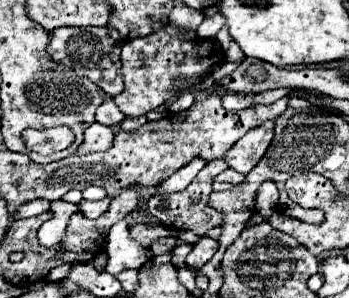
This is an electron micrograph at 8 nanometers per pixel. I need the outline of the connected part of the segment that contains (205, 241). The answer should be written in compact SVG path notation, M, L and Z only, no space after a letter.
M202 236L196 244L192 244L192 252L186 258L186 266L200 270L216 254L216 250L218 250L218 242L208 236Z

